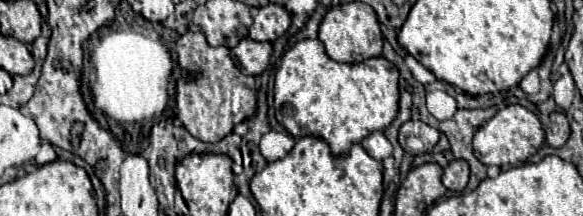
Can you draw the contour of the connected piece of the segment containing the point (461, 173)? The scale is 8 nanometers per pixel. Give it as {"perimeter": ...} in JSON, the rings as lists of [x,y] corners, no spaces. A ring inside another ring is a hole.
{"perimeter":[[[455,159],[443,169],[443,185],[449,191],[463,191],[467,181],[469,181],[469,165],[467,165],[467,161]]]}

